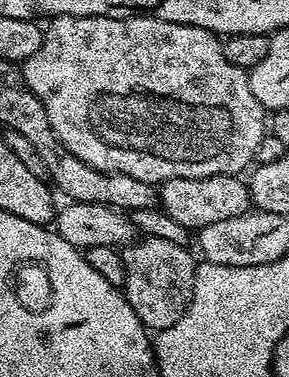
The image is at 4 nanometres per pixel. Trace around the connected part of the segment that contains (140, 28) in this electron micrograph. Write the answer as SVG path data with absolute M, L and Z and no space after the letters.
M52 16L43 33L41 50L33 54L33 58L22 61L21 71L29 90L37 94L41 106L45 106L45 114L49 118L55 137L81 162L93 166L102 172L120 172L129 174L129 178L141 178L141 182L159 186L165 180L173 178L205 178L206 176L239 176L242 168L250 169L257 146L268 131L269 124L265 119L265 109L261 102L249 90L249 75L244 69L238 68L225 58L224 41L215 33L198 28L185 26L177 22L165 22L156 16Z

